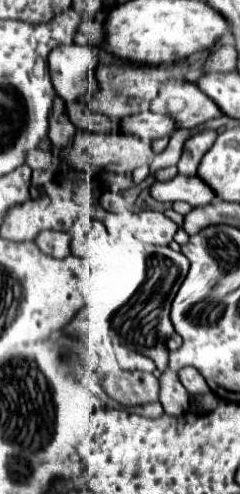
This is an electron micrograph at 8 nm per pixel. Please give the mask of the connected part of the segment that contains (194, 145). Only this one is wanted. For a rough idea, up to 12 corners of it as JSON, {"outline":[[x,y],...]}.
{"outline":[[205,129],[185,141],[177,165],[181,175],[195,175],[203,155],[217,139]]}

